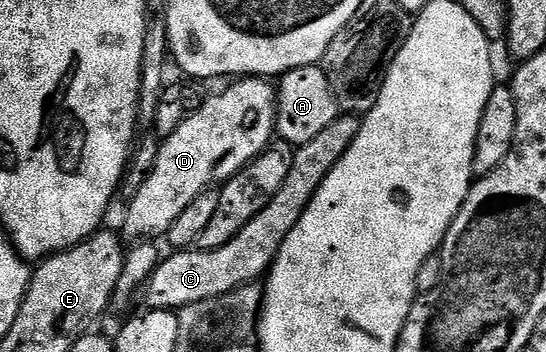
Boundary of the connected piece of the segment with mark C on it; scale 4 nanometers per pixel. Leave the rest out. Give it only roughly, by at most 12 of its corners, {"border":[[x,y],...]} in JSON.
{"border":[[340,114],[294,151],[266,210],[218,250],[173,251],[142,285],[183,310],[259,281],[358,138]]}

